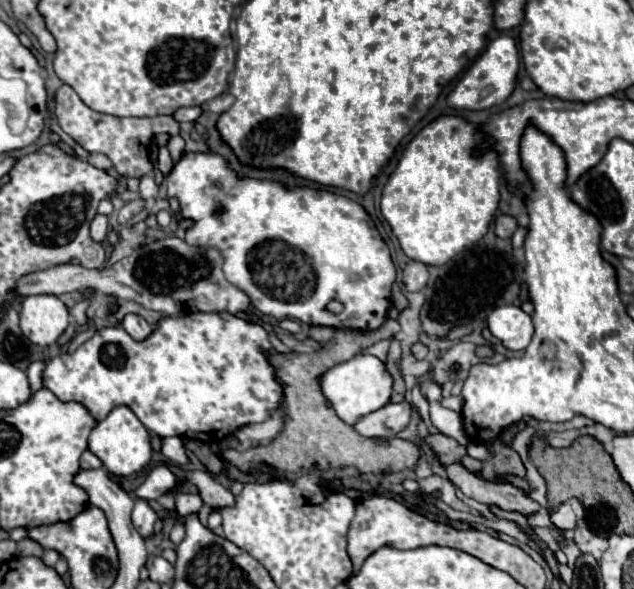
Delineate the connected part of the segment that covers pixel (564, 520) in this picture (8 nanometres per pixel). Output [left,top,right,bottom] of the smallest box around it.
[550,503,576,529]

